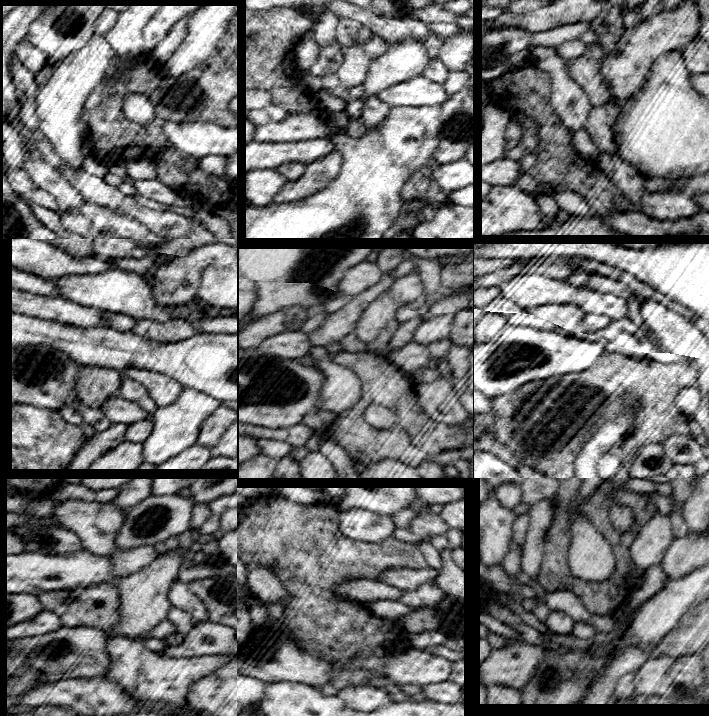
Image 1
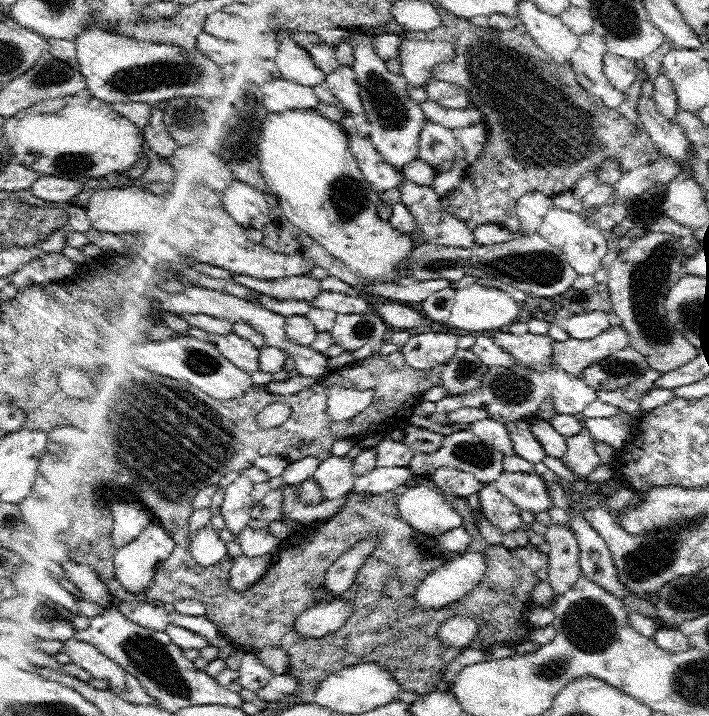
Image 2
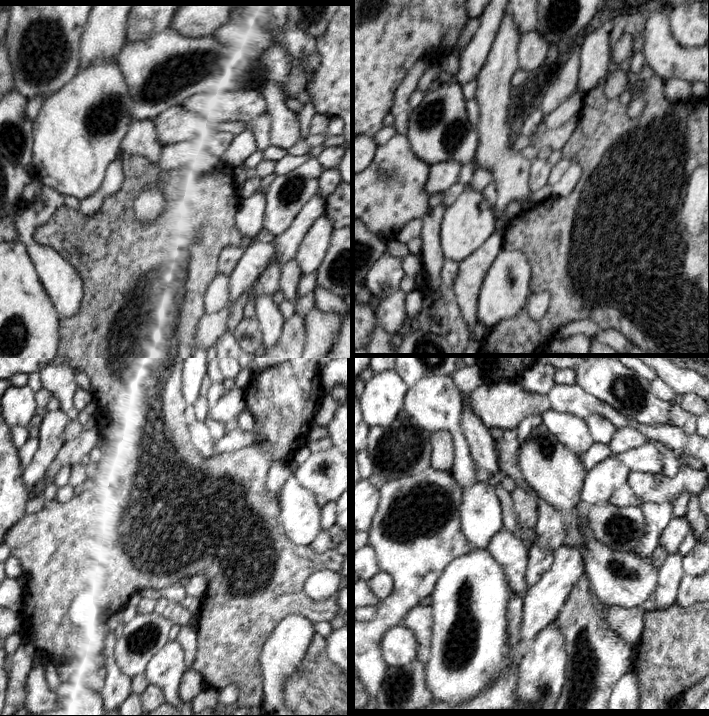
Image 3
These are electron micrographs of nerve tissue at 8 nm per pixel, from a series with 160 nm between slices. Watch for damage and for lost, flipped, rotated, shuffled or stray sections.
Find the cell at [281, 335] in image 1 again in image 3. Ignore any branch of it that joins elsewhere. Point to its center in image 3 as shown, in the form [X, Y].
[385, 275]

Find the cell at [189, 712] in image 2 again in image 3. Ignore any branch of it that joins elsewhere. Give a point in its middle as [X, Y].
[17, 407]

